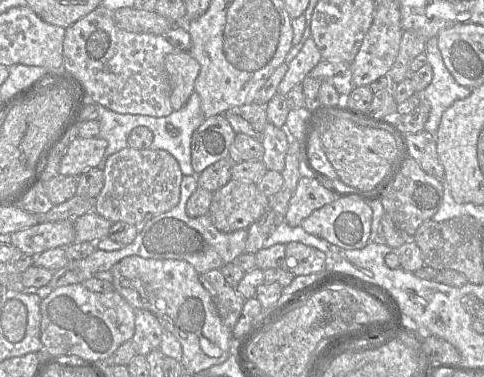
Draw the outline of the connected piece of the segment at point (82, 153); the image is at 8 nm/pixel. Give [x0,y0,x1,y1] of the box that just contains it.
[59,136,107,177]

